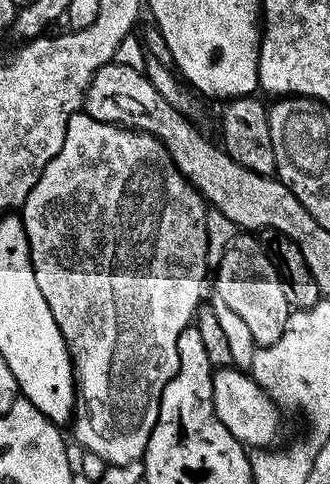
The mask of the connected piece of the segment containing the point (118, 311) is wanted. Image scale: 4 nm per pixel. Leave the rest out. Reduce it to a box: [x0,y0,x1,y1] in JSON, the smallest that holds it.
[19,110,209,465]

